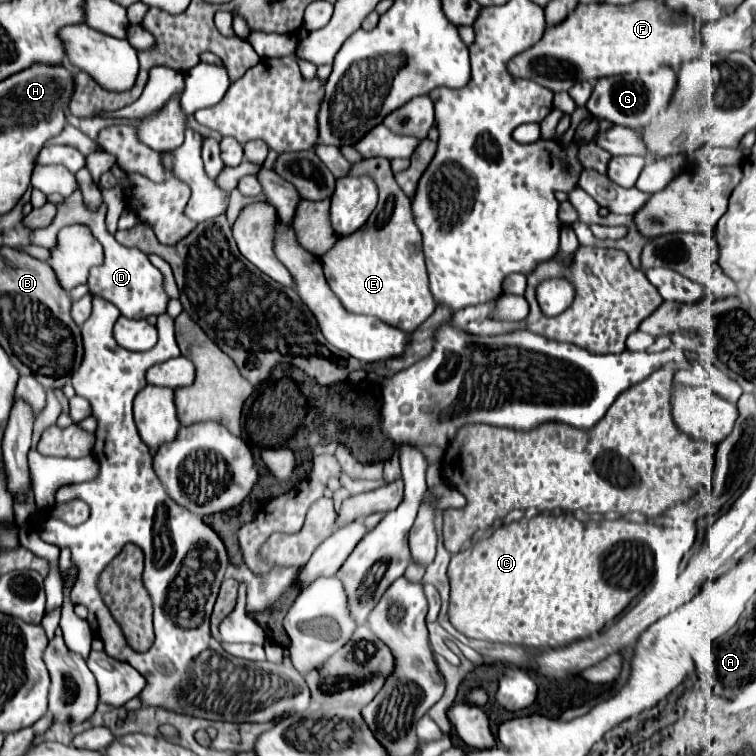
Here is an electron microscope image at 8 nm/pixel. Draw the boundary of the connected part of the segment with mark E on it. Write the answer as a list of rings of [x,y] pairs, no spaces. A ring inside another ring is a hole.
[[[366,158],[352,166],[350,176],[368,174],[380,188],[380,200],[368,222],[350,236],[340,238],[320,262],[330,290],[348,312],[376,316],[390,326],[414,332],[436,308],[422,254],[422,238],[412,218],[408,196],[400,190],[386,158]]]

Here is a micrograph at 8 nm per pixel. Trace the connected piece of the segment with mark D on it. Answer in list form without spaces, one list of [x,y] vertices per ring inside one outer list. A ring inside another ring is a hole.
[[[76,192],[70,198],[66,198],[66,202],[62,206],[58,206],[58,214],[56,214],[52,226],[40,228],[40,230],[32,232],[32,244],[44,246],[44,248],[52,250],[52,246],[58,244],[56,242],[56,234],[64,226],[72,226],[72,224],[84,224],[84,226],[88,226],[92,230],[94,238],[104,246],[104,262],[102,262],[102,266],[96,266],[90,272],[90,278],[88,278],[90,292],[94,296],[102,296],[104,300],[112,302],[122,312],[122,316],[126,316],[126,318],[140,320],[140,318],[146,318],[150,314],[156,314],[156,316],[166,314],[170,296],[164,290],[164,274],[140,250],[136,250],[136,248],[124,248],[122,244],[118,244],[114,240],[114,236],[106,230],[104,216],[106,216],[106,206],[102,206],[98,212],[90,212],[90,210],[86,210],[86,206],[82,202],[82,194]]]

